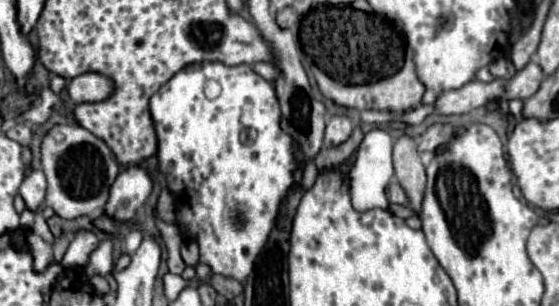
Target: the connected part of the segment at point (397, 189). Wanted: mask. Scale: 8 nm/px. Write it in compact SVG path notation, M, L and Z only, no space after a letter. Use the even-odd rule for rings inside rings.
M392 182L390 184L390 190L388 190L388 200L394 202L394 204L408 204L408 198L402 190L402 186L398 182Z

